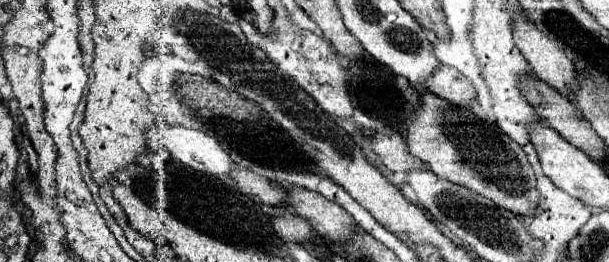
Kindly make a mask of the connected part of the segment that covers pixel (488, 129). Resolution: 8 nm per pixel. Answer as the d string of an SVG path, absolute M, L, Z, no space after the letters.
M423 93L421 111L405 121L403 127L407 129L405 141L409 151L427 163L439 177L469 187L515 215L537 213L537 181L527 155L499 127L485 123L471 109L455 107L433 93Z

